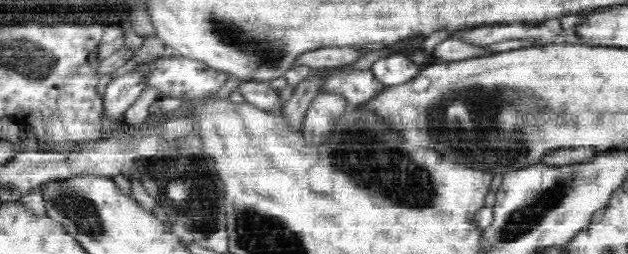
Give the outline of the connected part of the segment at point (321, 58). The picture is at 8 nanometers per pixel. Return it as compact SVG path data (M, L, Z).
M332 46L305 52L296 61L297 66L304 64L311 69L327 69L329 67L352 64L365 56L365 51L359 51L353 46Z

